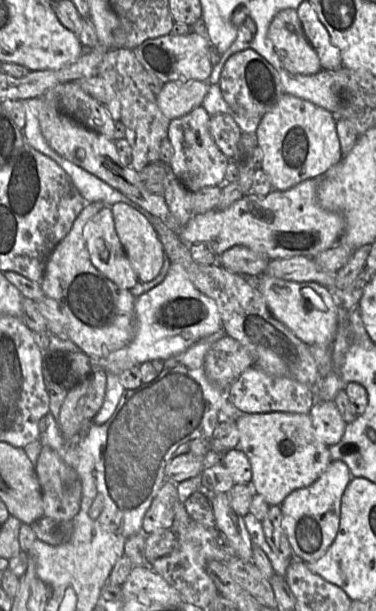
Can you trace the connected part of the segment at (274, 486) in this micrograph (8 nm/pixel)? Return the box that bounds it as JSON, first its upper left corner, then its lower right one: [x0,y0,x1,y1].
[219,395,332,506]

